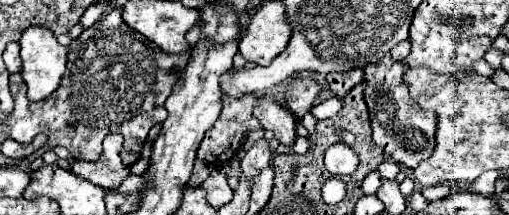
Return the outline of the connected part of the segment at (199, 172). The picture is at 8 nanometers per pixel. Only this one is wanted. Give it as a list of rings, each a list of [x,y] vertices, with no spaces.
[[[197,158],[197,160],[195,160],[193,174],[191,174],[191,178],[189,178],[189,184],[191,184],[191,186],[199,186],[205,178],[207,178],[207,164],[205,164],[205,162],[199,162],[199,158]]]

